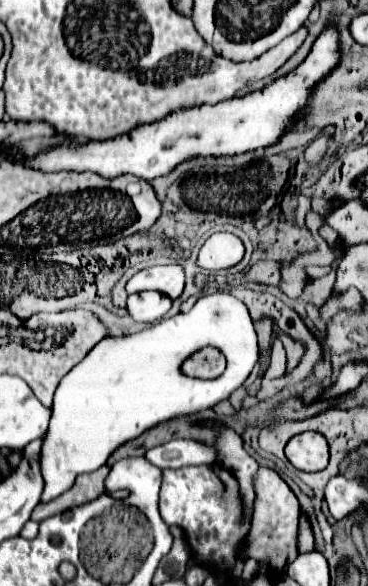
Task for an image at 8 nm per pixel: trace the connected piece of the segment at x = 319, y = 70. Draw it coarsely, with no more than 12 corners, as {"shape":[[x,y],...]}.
{"shape":[[332,17],[266,87],[106,141],[62,141],[26,169],[146,181],[198,157],[276,145],[340,63]]}

